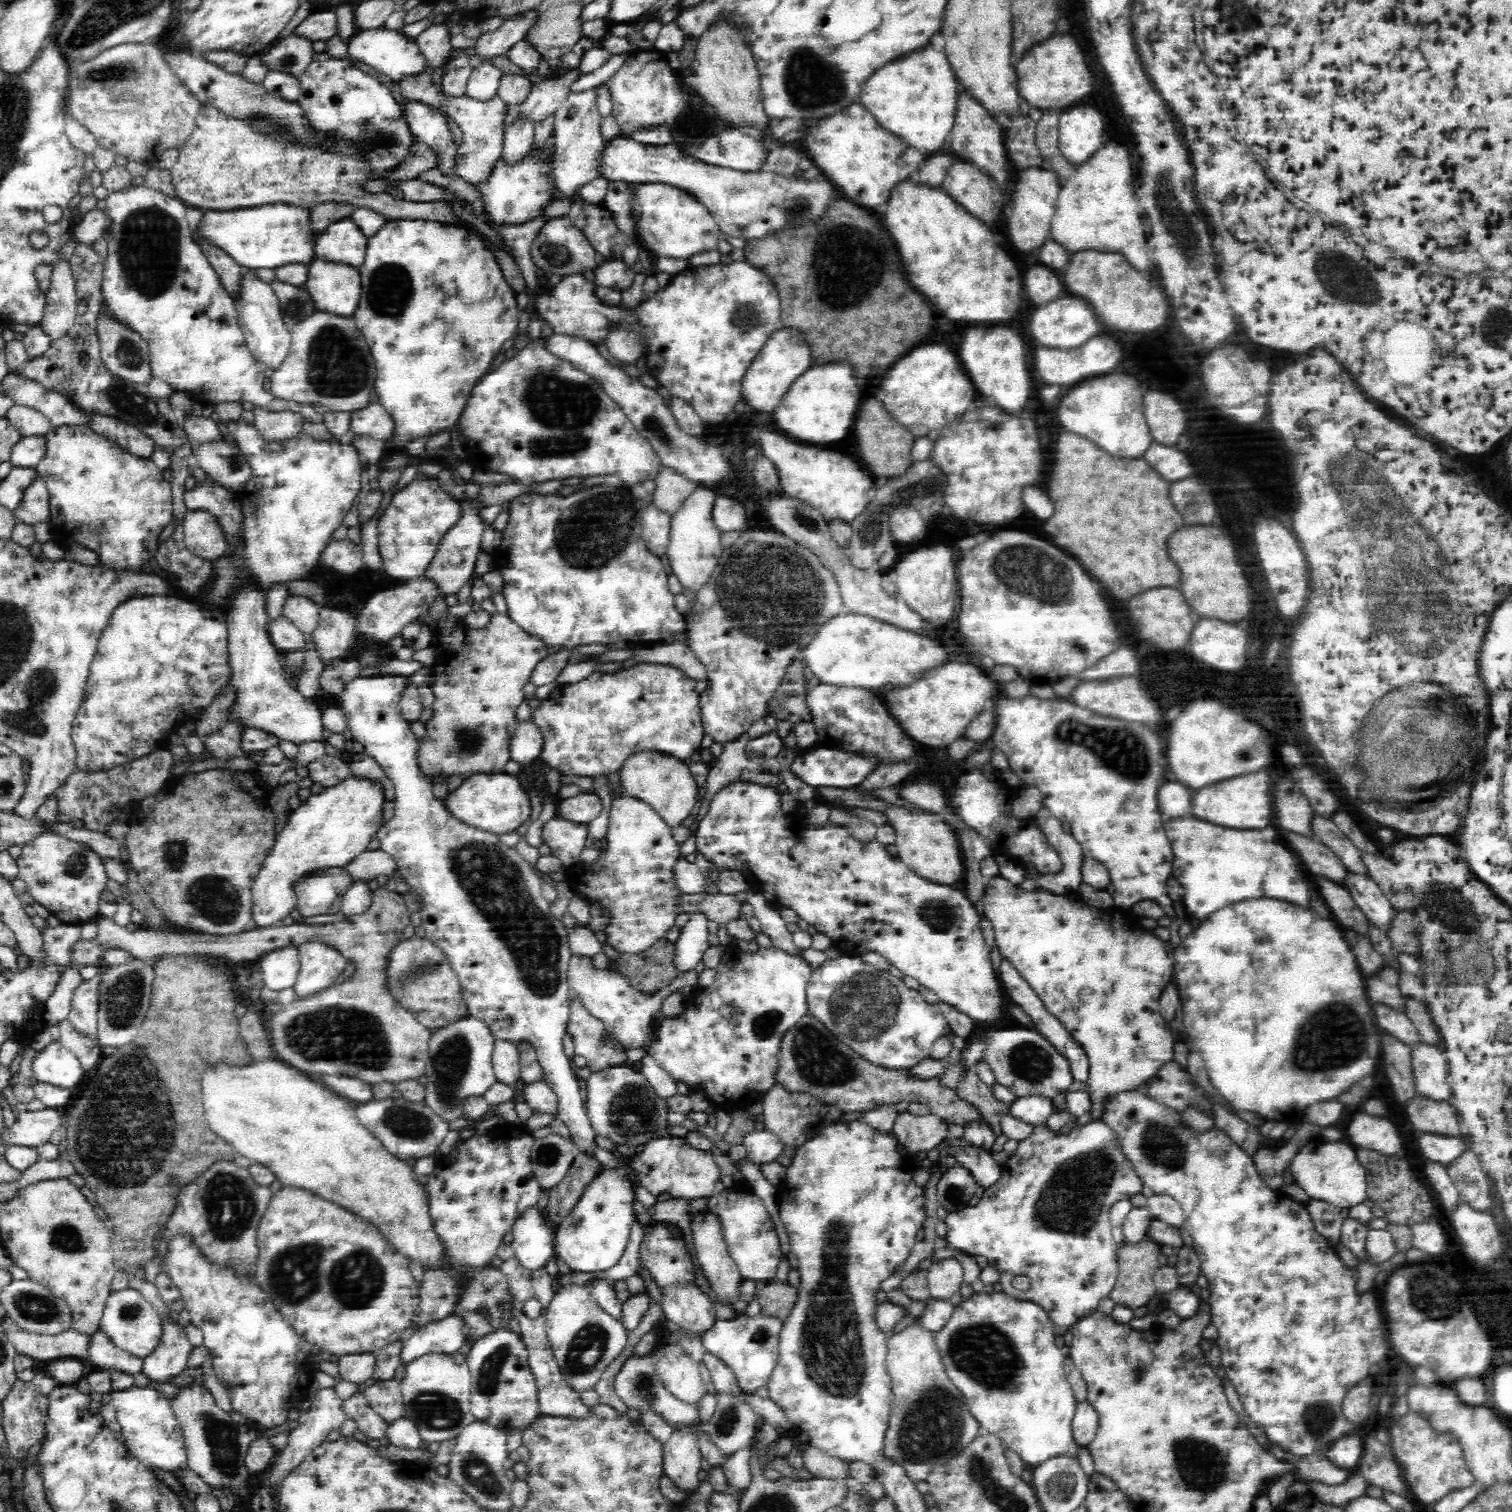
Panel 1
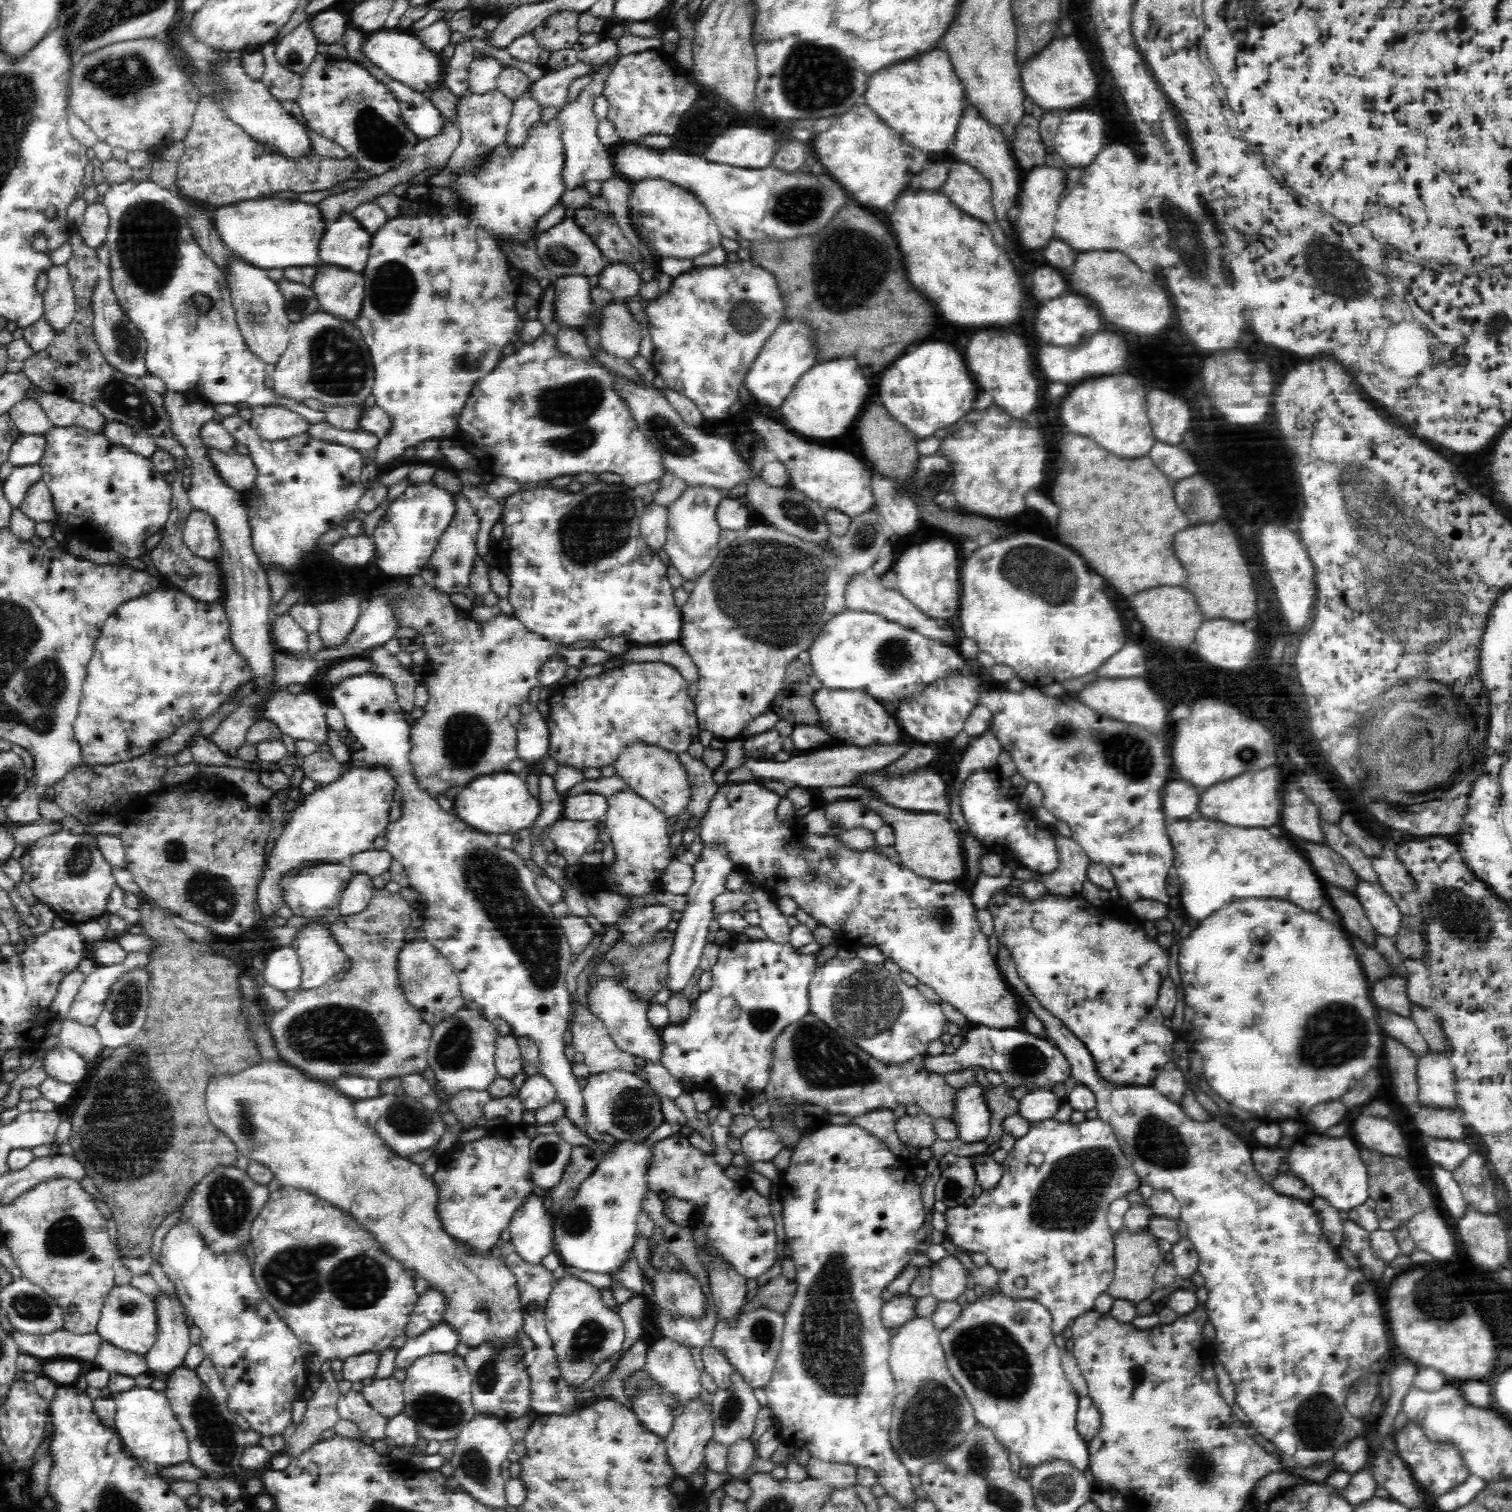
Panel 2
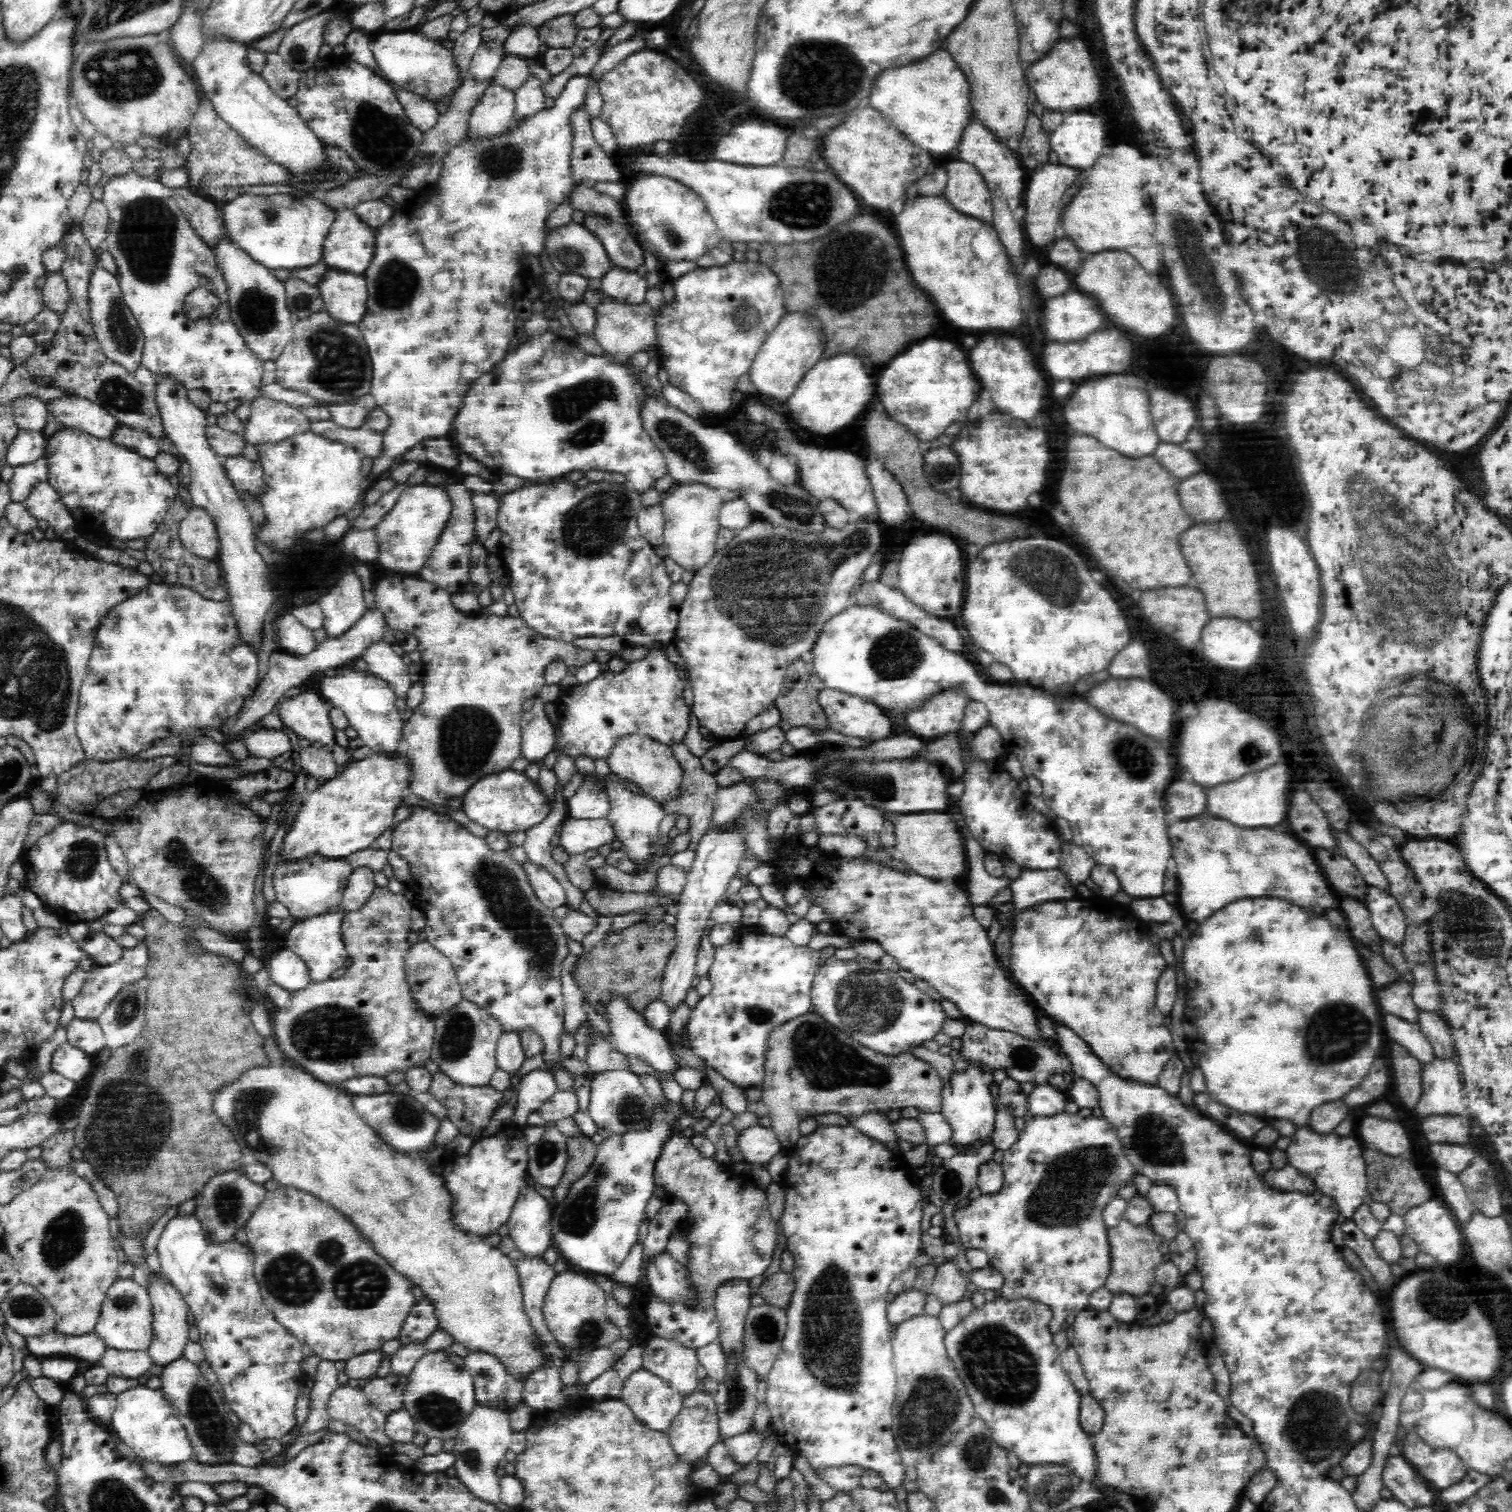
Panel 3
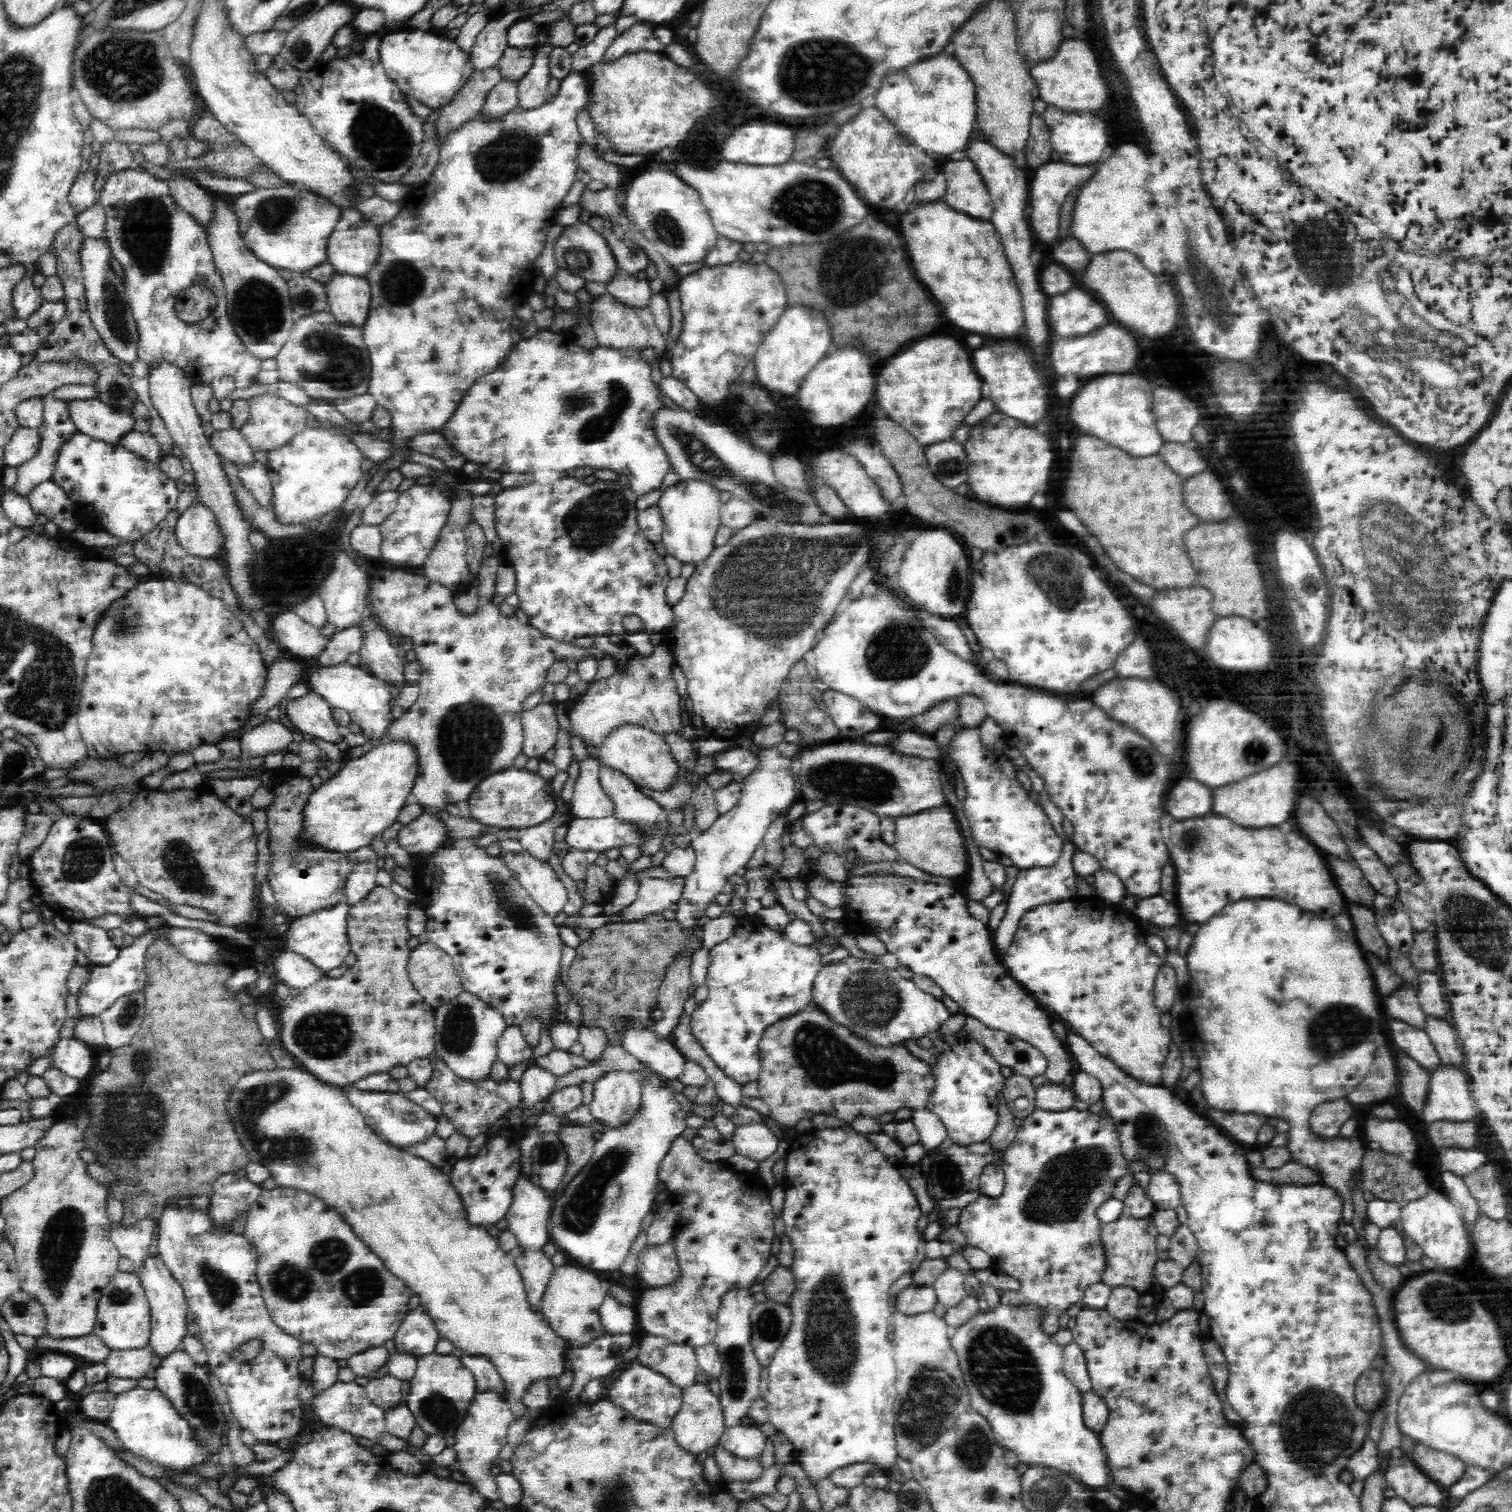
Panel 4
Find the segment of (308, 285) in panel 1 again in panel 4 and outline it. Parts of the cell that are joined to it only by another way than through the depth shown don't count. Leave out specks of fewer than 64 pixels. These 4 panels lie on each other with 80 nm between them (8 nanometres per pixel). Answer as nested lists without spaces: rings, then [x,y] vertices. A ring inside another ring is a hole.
[[[334,274],[330,278],[324,285],[328,311],[338,322],[361,327],[369,312],[370,285],[366,277]]]

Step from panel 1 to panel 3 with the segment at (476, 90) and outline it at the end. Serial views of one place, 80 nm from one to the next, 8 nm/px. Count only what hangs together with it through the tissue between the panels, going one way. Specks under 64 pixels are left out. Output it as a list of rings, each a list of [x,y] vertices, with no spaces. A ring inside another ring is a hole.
[[[481,42],[476,49],[469,64],[469,76],[476,83],[492,84],[496,71],[503,61],[505,48],[503,45],[496,45],[494,42]]]

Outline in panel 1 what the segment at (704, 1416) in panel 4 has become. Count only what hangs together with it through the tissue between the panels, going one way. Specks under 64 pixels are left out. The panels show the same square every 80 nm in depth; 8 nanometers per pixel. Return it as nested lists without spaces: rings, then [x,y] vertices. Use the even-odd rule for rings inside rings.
[[[690,1429],[673,1431],[663,1444],[665,1476],[672,1480],[677,1490],[690,1496],[702,1482],[700,1449]]]

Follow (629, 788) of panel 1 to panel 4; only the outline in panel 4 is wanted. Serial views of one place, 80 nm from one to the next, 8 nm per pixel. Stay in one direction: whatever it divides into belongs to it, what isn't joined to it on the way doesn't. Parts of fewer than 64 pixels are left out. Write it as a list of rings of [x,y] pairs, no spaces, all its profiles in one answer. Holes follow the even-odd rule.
[[[622,723],[610,731],[604,739],[599,751],[602,765],[619,770],[627,775],[638,787],[650,788],[656,792],[664,792],[680,778],[680,766],[675,761],[669,744],[655,731],[648,730],[639,724]]]

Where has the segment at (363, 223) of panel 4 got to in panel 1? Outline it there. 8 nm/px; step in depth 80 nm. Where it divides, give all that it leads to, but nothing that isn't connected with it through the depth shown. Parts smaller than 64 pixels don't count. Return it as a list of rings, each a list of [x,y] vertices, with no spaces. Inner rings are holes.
[[[351,218],[340,219],[315,238],[314,256],[358,269],[364,262],[367,239]]]

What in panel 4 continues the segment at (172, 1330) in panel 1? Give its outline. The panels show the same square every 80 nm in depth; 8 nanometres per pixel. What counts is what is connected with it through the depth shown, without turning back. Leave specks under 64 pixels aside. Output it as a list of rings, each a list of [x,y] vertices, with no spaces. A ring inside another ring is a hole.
[[[156,1255],[148,1257],[145,1263],[137,1270],[141,1285],[146,1291],[146,1296],[151,1308],[151,1336],[149,1348],[156,1357],[164,1359],[173,1351],[183,1350],[184,1338],[188,1336],[186,1312],[189,1306],[186,1302],[180,1283],[172,1278],[172,1273],[164,1266],[163,1259]]]

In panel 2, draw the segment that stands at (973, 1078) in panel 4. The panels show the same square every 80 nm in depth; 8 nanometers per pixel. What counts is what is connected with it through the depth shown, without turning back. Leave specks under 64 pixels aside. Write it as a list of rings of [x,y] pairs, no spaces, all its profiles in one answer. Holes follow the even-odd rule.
[[[970,1083],[968,1087],[962,1087],[960,1090],[954,1090],[954,1112],[953,1112],[953,1122],[957,1126],[958,1138],[966,1144],[972,1144],[972,1142],[982,1142],[988,1138],[990,1132],[990,1122],[991,1114],[988,1113],[986,1095],[983,1094],[983,1088],[976,1086],[975,1083]]]

